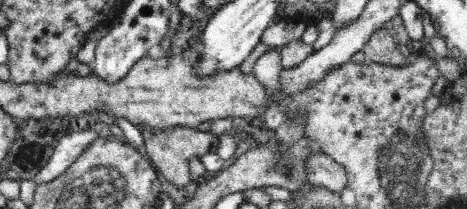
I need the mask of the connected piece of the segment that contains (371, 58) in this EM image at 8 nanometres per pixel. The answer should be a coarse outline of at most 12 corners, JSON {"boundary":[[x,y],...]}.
{"boundary":[[383,27],[362,51],[369,62],[405,67],[409,58],[398,52]]}

